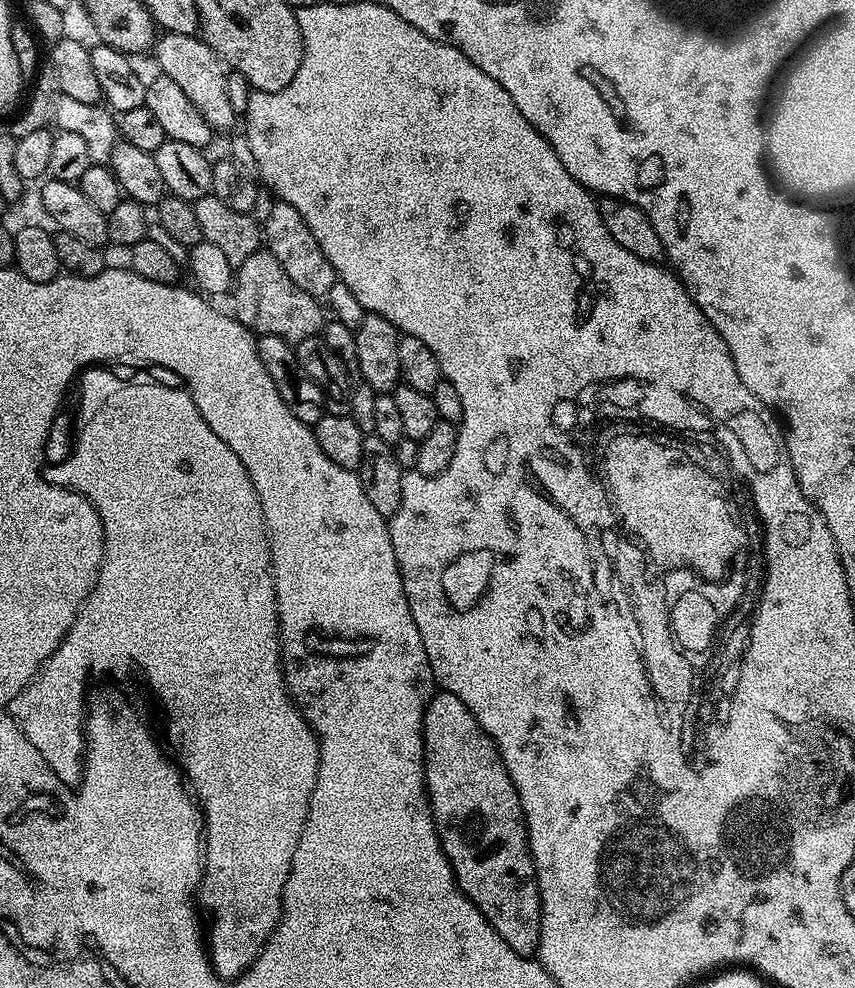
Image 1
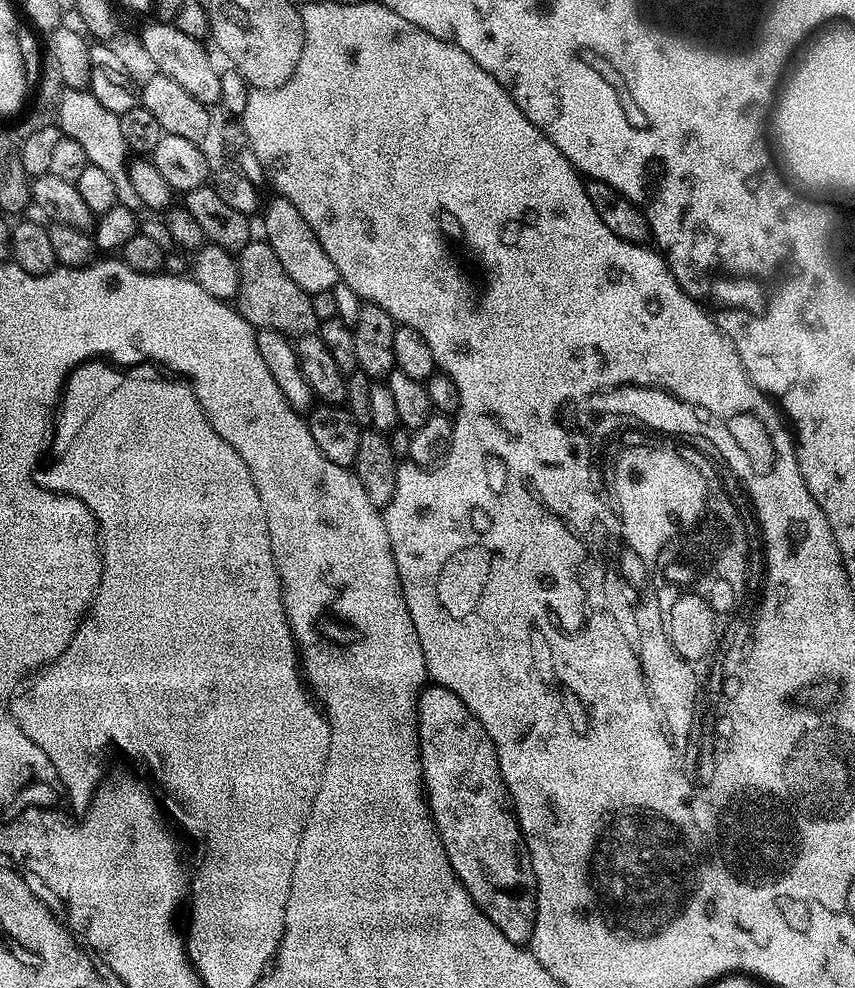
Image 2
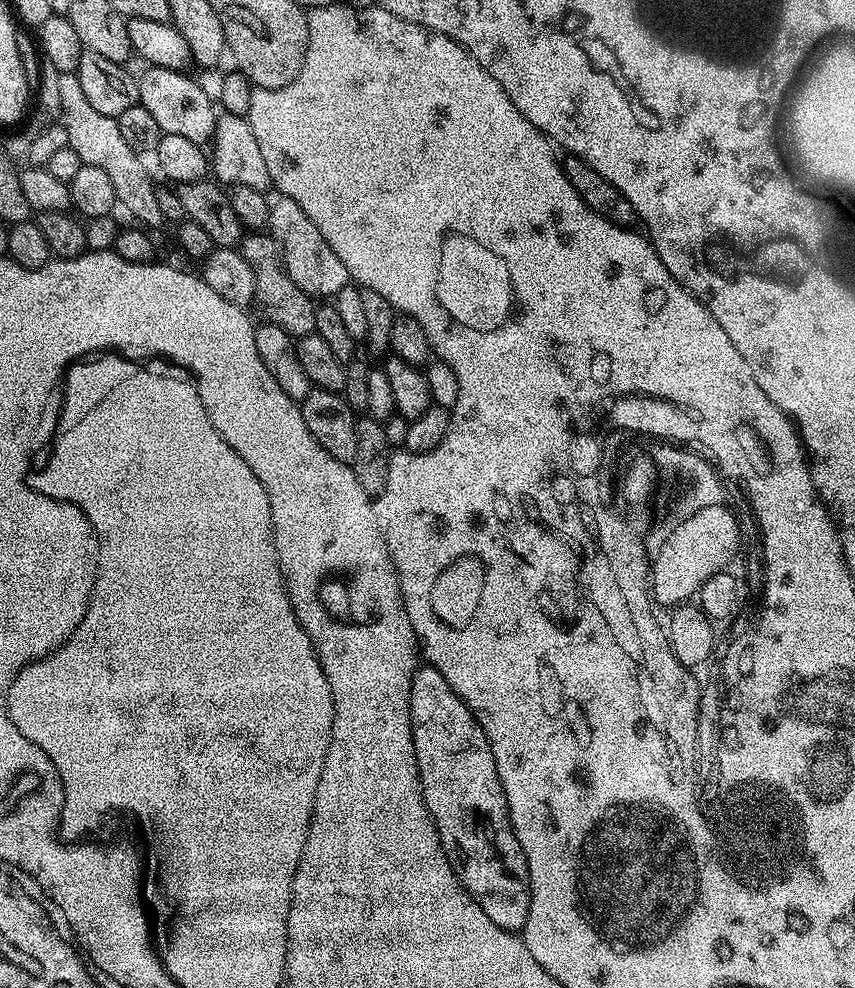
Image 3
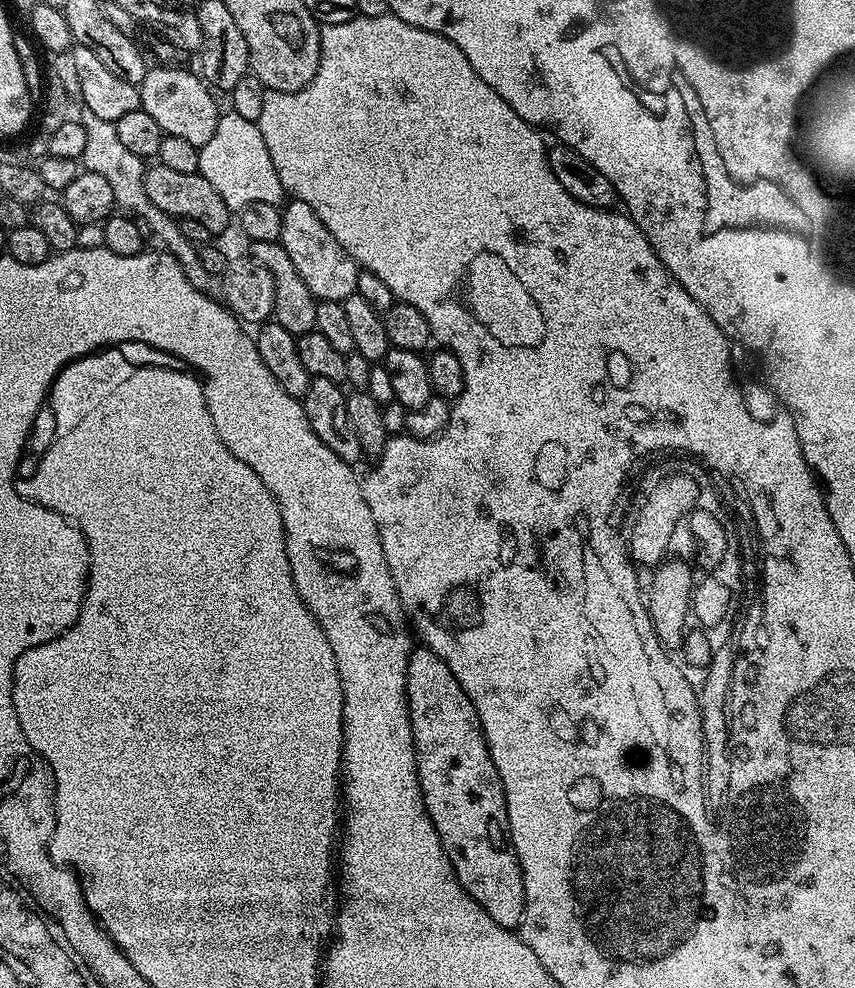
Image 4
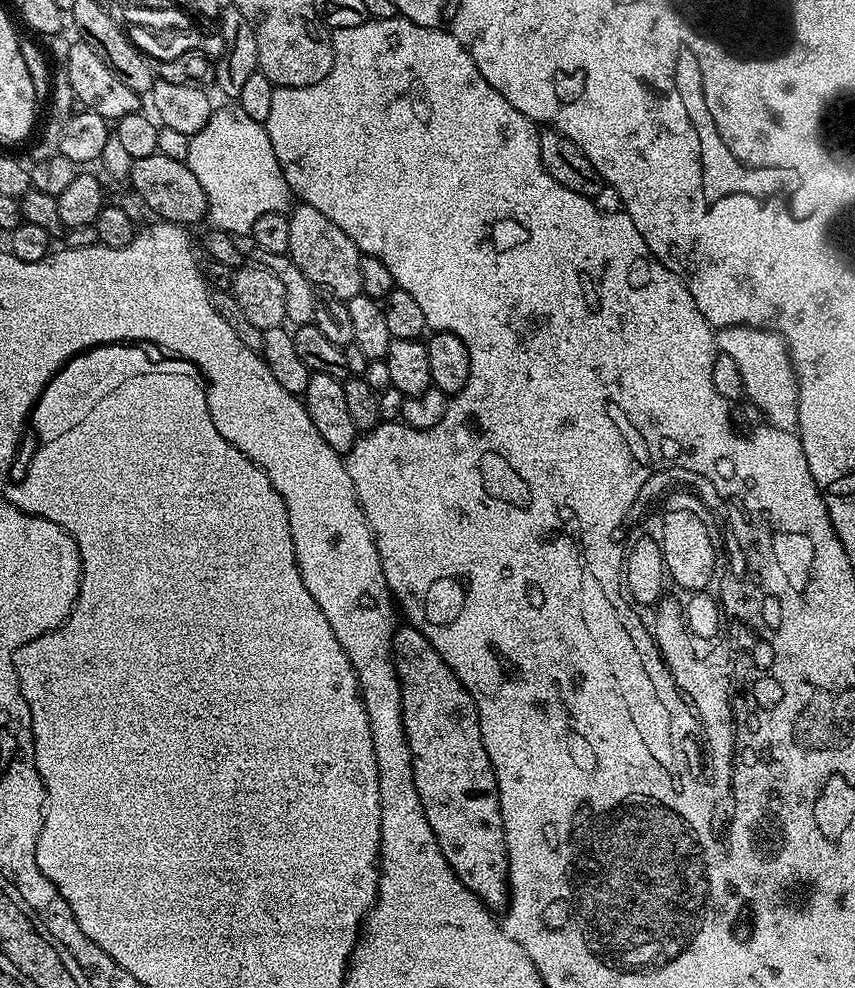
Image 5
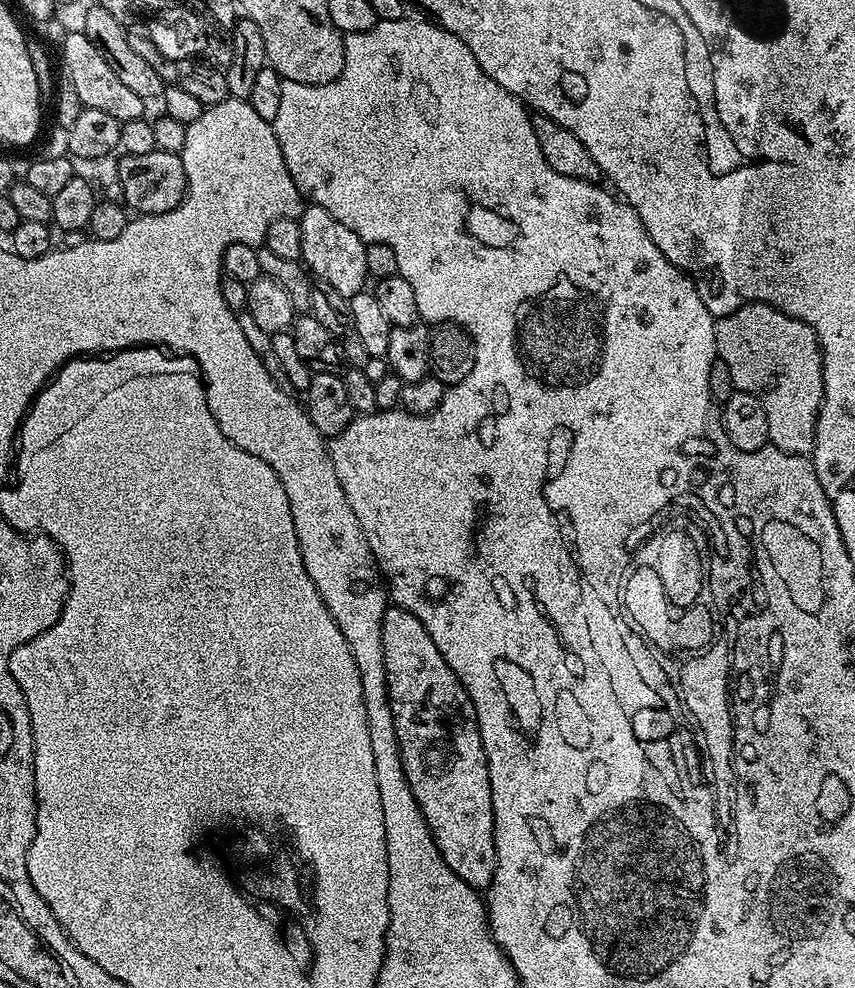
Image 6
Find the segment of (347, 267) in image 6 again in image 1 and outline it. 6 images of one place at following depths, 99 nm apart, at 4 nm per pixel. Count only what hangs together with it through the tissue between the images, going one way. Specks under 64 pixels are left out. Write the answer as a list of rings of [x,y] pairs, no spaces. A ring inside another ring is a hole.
[[[283,202],[273,203],[273,208],[262,219],[262,240],[266,245],[266,251],[278,258],[282,270],[295,282],[306,294],[317,298],[327,297],[330,286],[338,283],[334,266],[330,266],[330,258],[322,254],[322,246],[310,234],[310,226],[302,222],[302,214],[294,210],[294,206]]]

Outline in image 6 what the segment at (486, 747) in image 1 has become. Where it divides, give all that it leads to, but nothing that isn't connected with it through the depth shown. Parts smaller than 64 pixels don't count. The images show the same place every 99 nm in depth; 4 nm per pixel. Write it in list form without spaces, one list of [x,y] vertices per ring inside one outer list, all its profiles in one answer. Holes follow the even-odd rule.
[[[390,606],[382,618],[382,650],[386,662],[386,686],[390,710],[394,714],[394,730],[398,734],[398,746],[402,754],[402,766],[414,790],[414,798],[420,813],[426,818],[430,834],[440,851],[440,857],[466,882],[477,890],[487,889],[496,869],[494,846],[494,814],[488,759],[482,746],[480,727],[472,699],[462,682],[450,670],[446,658],[434,646],[434,638],[426,634],[426,626],[410,614],[410,610]]]

